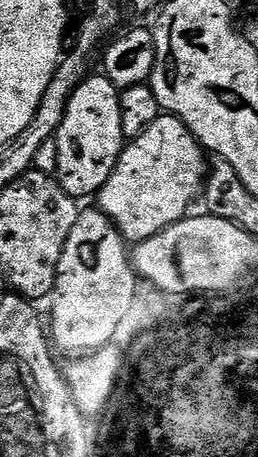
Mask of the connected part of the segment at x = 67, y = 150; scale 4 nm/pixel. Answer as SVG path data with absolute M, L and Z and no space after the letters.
M92 74L76 87L74 94L68 100L66 114L62 118L62 126L58 126L54 141L58 146L58 166L54 175L59 180L62 190L66 190L66 194L70 194L74 198L95 197L99 193L100 187L110 178L120 153L124 150L126 141L122 134L120 94L121 89L117 88L114 82L110 82L107 76Z

